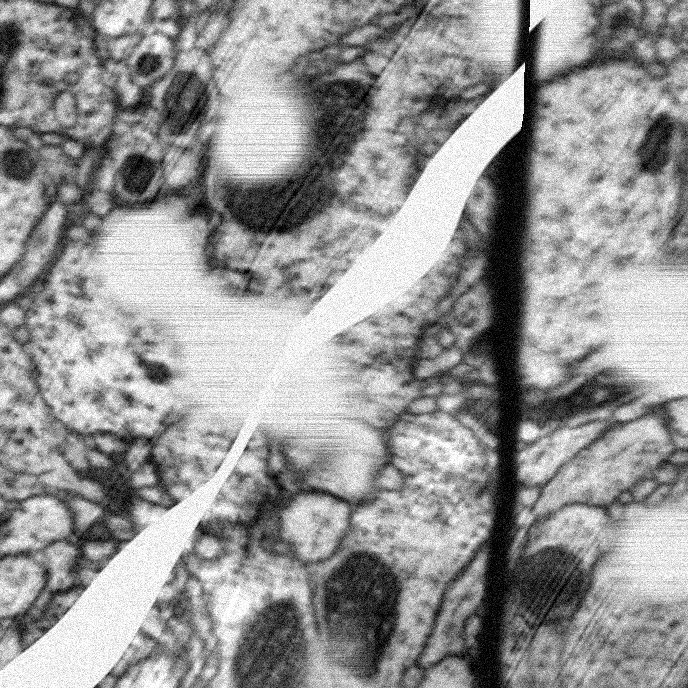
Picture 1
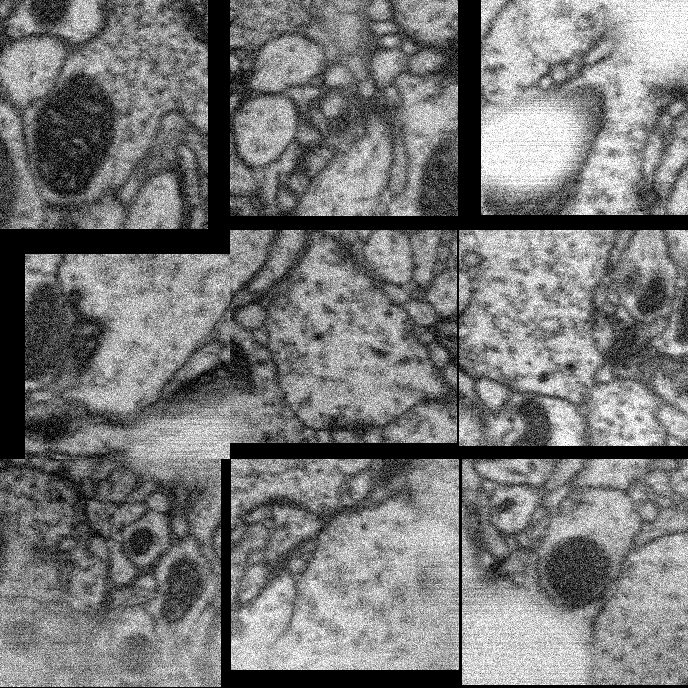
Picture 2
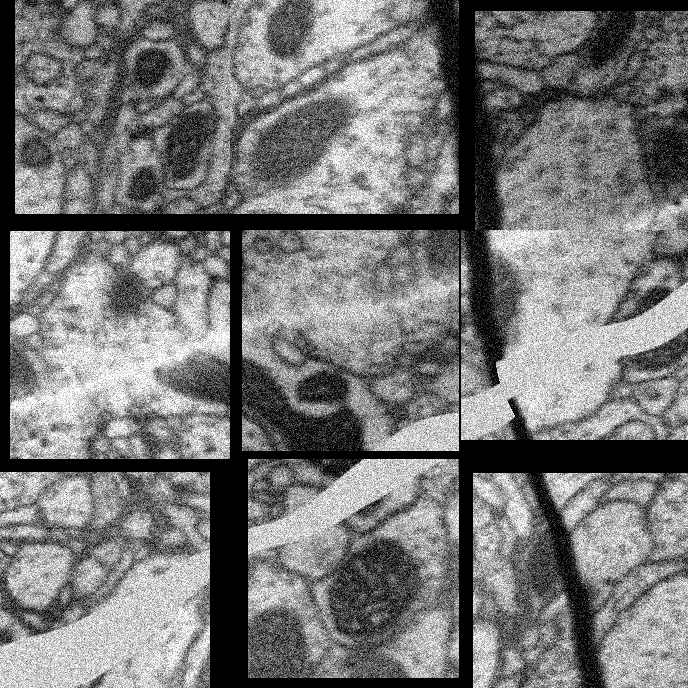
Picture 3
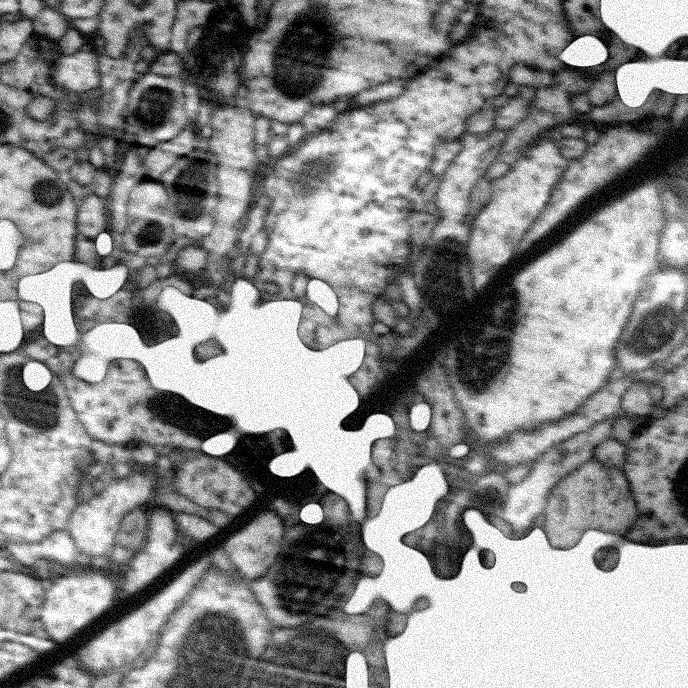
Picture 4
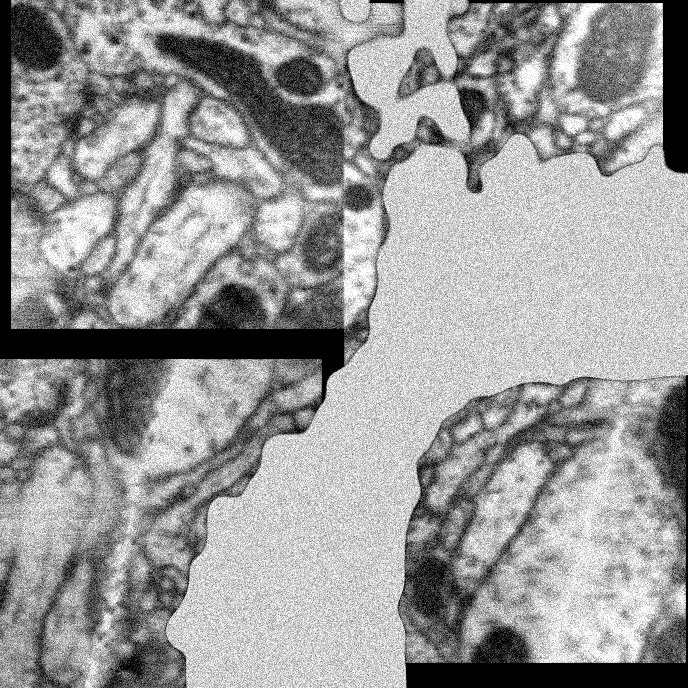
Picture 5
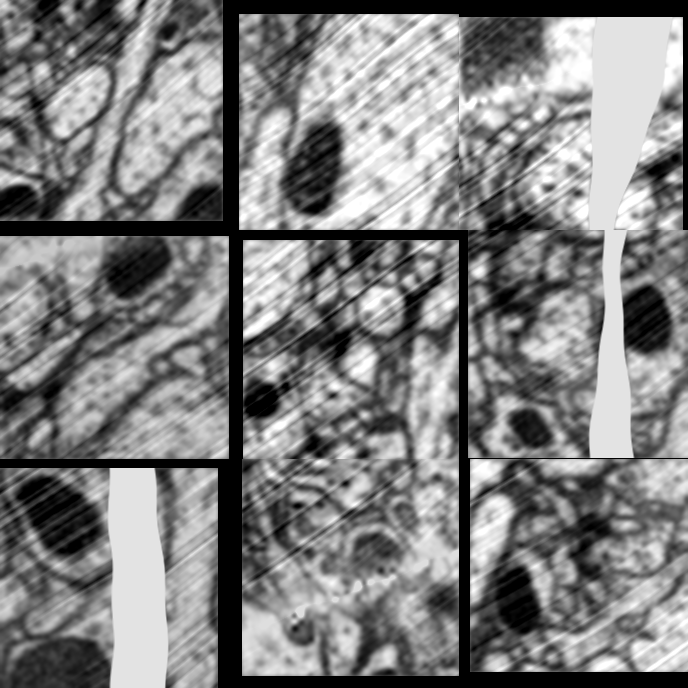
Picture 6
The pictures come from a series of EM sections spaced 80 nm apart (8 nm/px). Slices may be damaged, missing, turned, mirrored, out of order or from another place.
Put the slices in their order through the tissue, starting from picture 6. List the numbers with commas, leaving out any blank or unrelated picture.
6, 5, 4, 3, 2, 1

